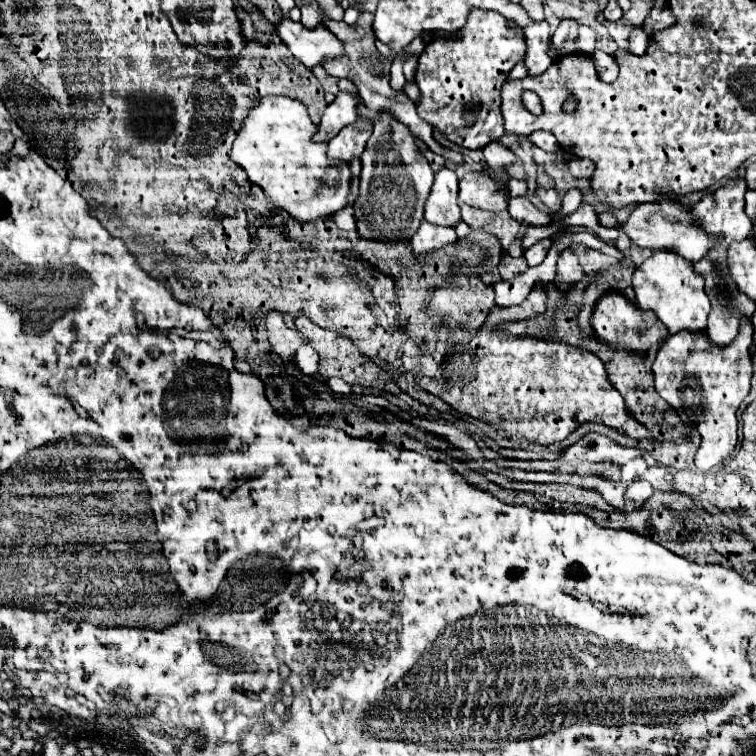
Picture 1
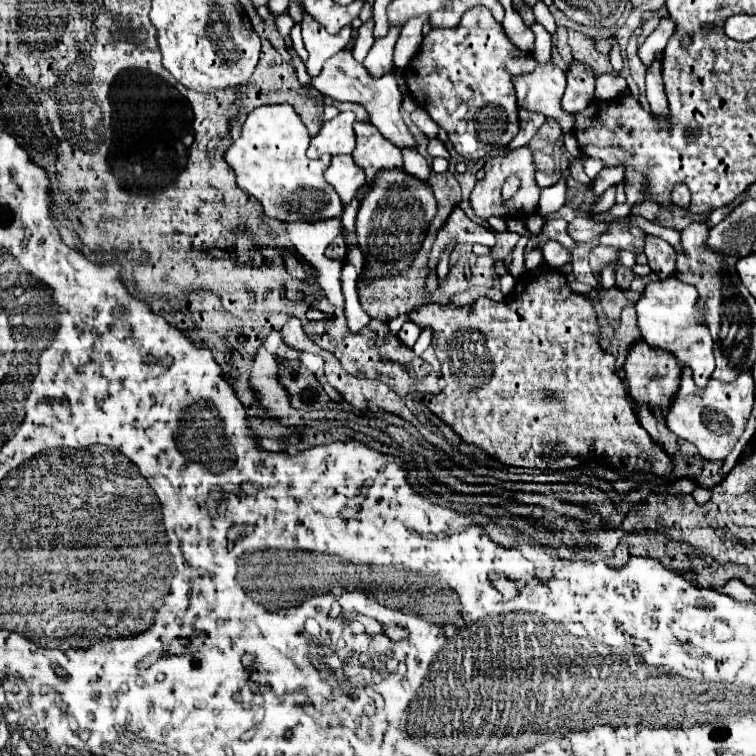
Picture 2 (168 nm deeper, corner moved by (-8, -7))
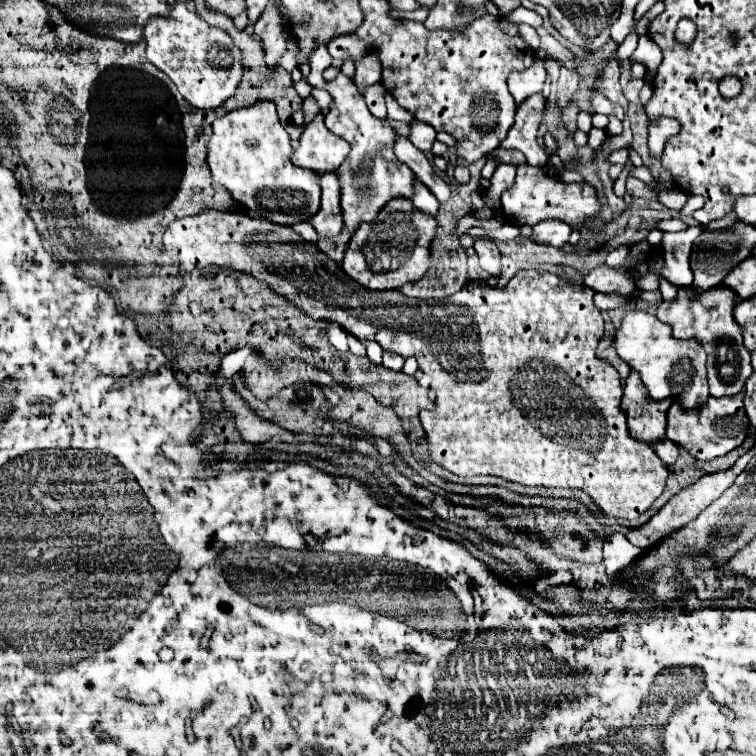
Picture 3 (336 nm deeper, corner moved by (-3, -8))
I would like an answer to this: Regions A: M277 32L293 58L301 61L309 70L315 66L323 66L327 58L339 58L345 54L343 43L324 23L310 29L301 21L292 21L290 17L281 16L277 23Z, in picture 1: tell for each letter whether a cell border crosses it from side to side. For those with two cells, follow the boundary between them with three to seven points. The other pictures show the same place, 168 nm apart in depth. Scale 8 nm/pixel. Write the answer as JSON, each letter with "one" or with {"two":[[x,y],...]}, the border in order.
{"A":"one"}

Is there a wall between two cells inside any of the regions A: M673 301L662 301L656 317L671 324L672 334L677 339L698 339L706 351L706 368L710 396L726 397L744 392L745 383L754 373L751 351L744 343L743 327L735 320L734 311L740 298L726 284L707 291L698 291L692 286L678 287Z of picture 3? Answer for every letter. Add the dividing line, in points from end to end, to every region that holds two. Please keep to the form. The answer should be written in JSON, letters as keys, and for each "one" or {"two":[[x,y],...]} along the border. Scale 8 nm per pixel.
{"A":"one"}

